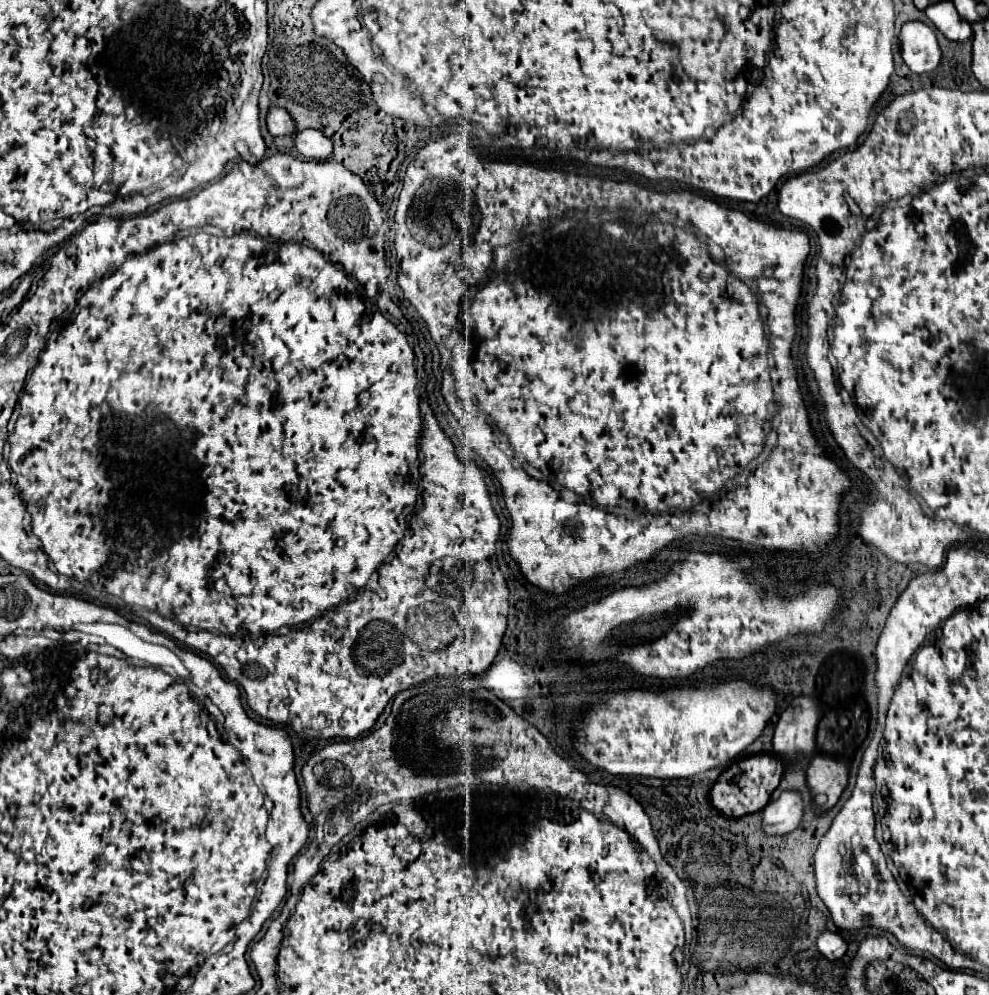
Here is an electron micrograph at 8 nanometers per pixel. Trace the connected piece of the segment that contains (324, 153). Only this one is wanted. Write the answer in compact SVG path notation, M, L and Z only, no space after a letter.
M316 129L298 131L294 137L294 147L306 159L330 159L332 157L332 141Z

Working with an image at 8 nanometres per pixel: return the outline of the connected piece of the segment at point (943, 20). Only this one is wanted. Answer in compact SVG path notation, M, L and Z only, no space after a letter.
M940 1L928 5L924 13L950 41L966 41L972 37L970 23L958 15L952 1Z

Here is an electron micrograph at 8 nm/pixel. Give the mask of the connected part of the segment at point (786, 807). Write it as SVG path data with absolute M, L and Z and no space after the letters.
M782 791L776 801L762 809L762 825L768 835L784 835L798 827L804 813L804 801L796 791Z

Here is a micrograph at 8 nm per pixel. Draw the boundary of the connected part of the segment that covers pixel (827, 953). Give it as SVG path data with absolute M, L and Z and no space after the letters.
M826 931L826 933L822 933L822 935L818 937L816 947L818 947L818 951L820 951L826 959L830 959L830 961L842 959L844 953L848 951L848 943L844 941L844 937L838 935L838 933L830 933L830 931Z

